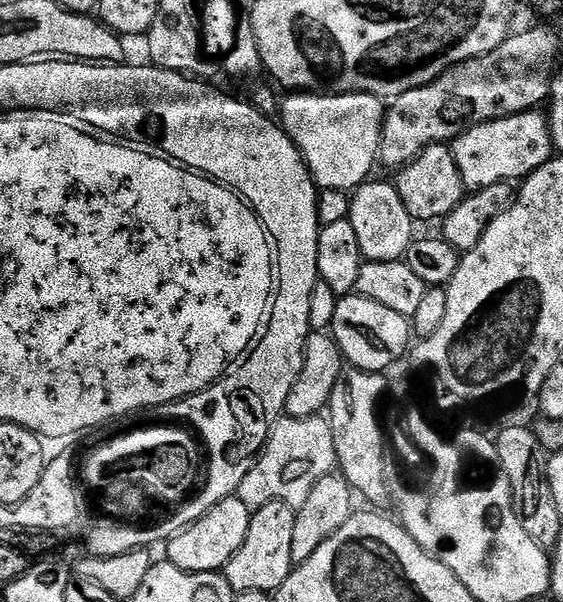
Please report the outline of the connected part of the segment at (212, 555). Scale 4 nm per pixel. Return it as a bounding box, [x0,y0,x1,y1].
[167,496,252,572]

